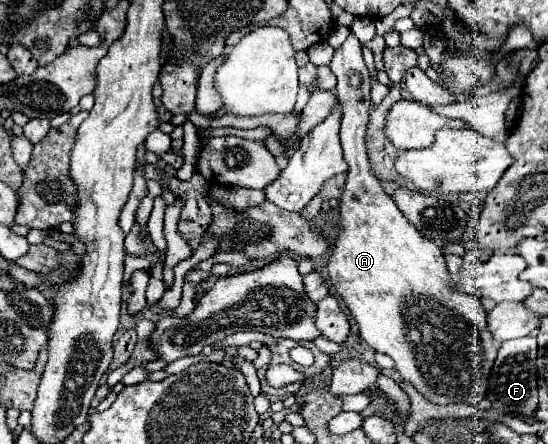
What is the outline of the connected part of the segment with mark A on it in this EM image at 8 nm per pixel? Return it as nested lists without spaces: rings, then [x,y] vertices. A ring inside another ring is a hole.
[[[349,34],[343,46],[335,50],[329,68],[337,76],[337,96],[343,112],[341,146],[349,164],[341,198],[341,230],[327,264],[329,278],[357,320],[363,340],[375,352],[391,356],[401,378],[409,380],[417,392],[433,404],[477,404],[487,394],[487,380],[497,356],[497,346],[487,328],[487,312],[481,300],[453,288],[441,248],[413,228],[371,170],[365,150],[365,128],[371,108],[371,76],[363,62],[361,42],[355,34]]]

